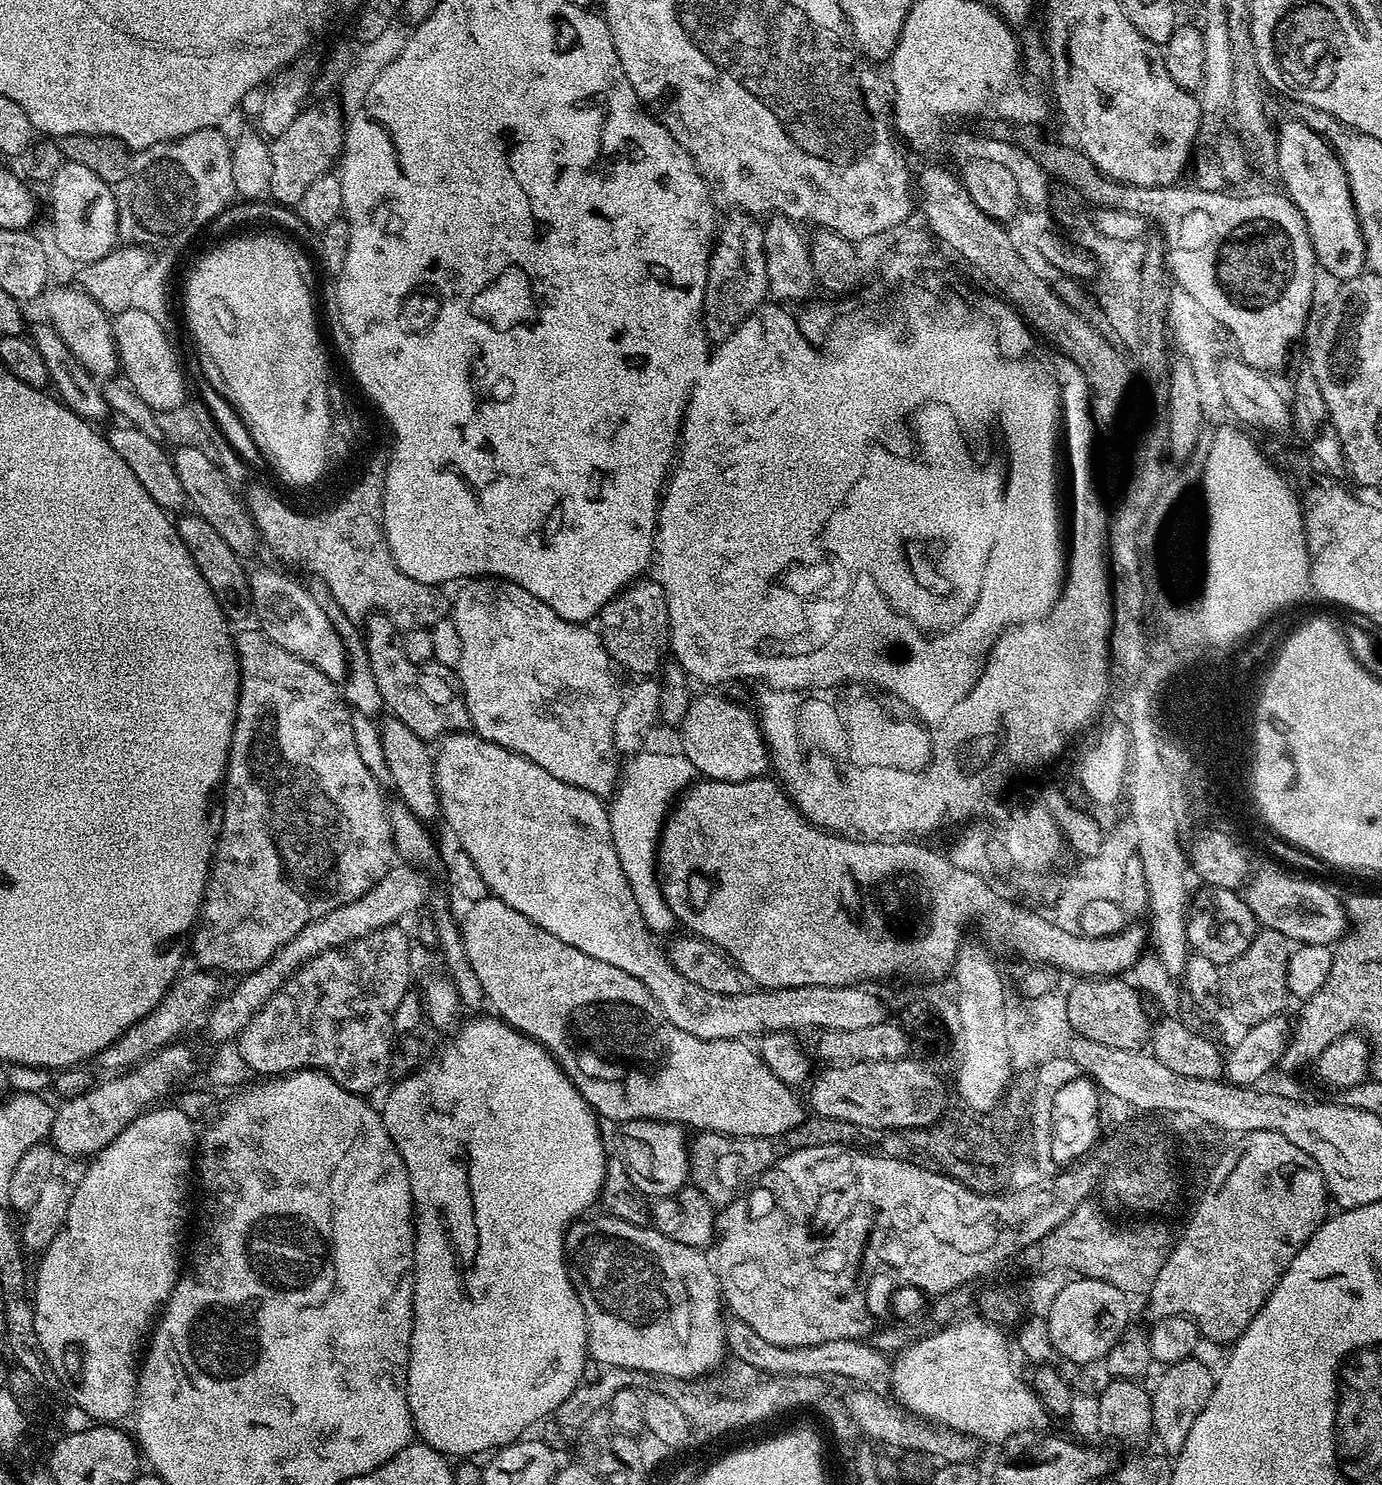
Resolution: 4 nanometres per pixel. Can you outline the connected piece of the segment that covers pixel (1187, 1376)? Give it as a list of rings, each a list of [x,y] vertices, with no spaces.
[[[1189,1358],[1163,1369],[1164,1374],[1159,1378],[1156,1388],[1152,1390],[1152,1427],[1156,1438],[1159,1438],[1165,1449],[1163,1451],[1175,1456],[1185,1445],[1186,1434],[1190,1432],[1190,1427],[1194,1424],[1194,1418],[1198,1418],[1202,1410],[1206,1408],[1206,1403],[1210,1400],[1215,1384],[1215,1373],[1197,1358]]]

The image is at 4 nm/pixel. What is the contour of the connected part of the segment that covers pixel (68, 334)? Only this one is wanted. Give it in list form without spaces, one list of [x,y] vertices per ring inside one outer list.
[[[60,284],[57,288],[49,287],[43,293],[42,303],[48,307],[47,323],[62,334],[62,342],[70,346],[70,354],[86,366],[86,370],[97,378],[117,375],[120,353],[116,347],[116,339],[112,333],[113,317],[79,286],[71,288],[68,284]]]

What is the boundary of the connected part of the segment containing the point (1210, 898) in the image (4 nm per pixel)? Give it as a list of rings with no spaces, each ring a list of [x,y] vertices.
[[[1203,887],[1193,897],[1187,917],[1189,947],[1197,954],[1206,956],[1220,968],[1238,959],[1256,937],[1258,925],[1253,911],[1243,897],[1233,889]]]

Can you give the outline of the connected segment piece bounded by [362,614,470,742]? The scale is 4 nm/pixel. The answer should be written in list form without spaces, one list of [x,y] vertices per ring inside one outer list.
[[[379,614],[367,617],[362,628],[362,644],[367,651],[377,689],[384,700],[384,708],[406,722],[406,726],[410,726],[410,730],[414,730],[414,734],[421,736],[425,742],[435,741],[441,734],[467,729],[470,724],[468,707],[464,701],[459,675],[450,668],[408,661],[393,628],[392,619]]]

